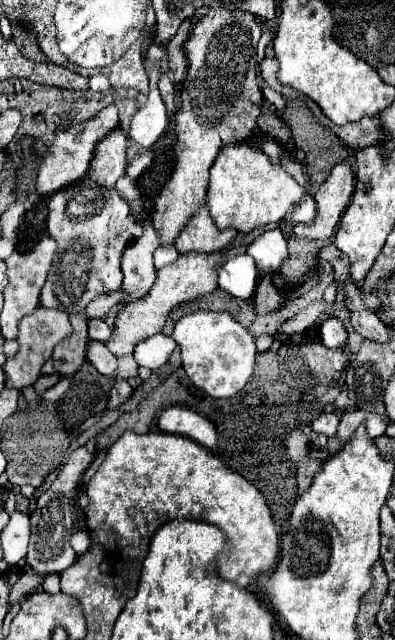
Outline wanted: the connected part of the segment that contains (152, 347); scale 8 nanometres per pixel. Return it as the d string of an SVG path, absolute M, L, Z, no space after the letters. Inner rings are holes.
M157 333L157 335L149 337L149 339L143 339L135 347L133 357L135 357L135 361L139 365L143 365L147 369L159 369L169 361L175 347L177 347L177 341L173 337Z

